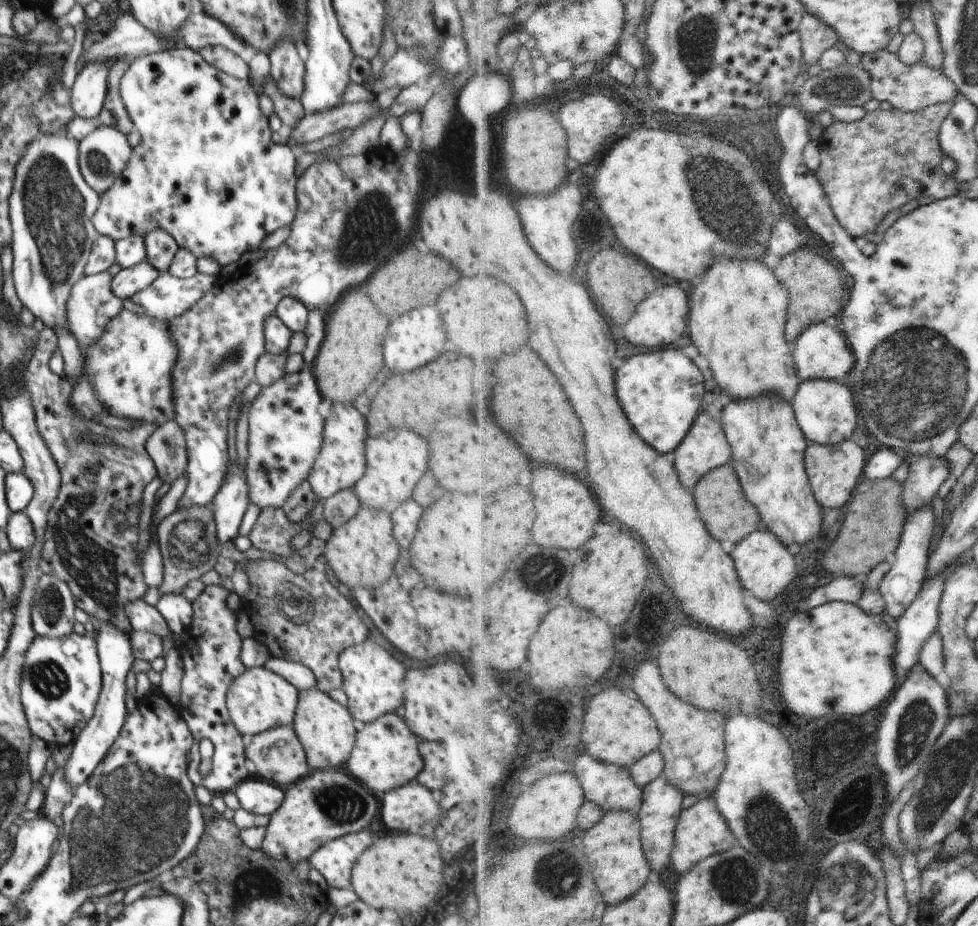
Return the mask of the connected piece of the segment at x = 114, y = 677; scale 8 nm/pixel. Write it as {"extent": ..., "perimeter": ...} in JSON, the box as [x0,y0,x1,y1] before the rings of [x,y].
{"extent":[64,622,136,789],"perimeter":[[[102,622],[97,631],[96,648],[102,670],[102,690],[92,720],[80,732],[76,742],[73,742],[72,754],[66,763],[64,770],[64,780],[72,786],[73,789],[86,784],[86,780],[92,776],[92,773],[98,770],[98,764],[106,756],[108,749],[120,734],[127,716],[126,710],[126,677],[130,669],[133,668],[136,656],[132,654],[132,642],[130,634],[118,630],[110,622]]]}

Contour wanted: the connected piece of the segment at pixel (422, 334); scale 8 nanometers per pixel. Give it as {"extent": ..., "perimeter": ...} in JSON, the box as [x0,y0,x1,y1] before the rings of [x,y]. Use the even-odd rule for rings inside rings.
{"extent":[383,306,446,372],"perimeter":[[[432,306],[414,308],[412,312],[398,316],[388,325],[383,348],[384,362],[394,372],[410,372],[424,366],[426,362],[432,362],[438,354],[442,354],[444,344],[446,344],[446,334],[438,310]]]}

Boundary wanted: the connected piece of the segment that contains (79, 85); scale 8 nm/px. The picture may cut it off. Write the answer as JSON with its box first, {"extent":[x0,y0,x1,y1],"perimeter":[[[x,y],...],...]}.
{"extent":[72,63,111,118],"perimeter":[[[111,63],[85,64],[76,75],[72,87],[72,110],[80,118],[96,118],[104,106],[108,94],[108,75]]]}

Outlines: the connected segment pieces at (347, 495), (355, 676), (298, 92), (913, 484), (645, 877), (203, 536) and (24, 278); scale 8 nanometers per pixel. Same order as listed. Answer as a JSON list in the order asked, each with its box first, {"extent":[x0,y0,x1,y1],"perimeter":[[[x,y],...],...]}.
[{"extent":[322,489,362,530],"perimeter":[[[353,489],[336,492],[328,500],[322,500],[322,503],[324,520],[330,524],[333,530],[346,526],[352,518],[356,518],[356,514],[362,508]]]},{"extent":[338,638,406,724],"perimeter":[[[368,638],[362,644],[350,646],[340,653],[338,668],[343,676],[341,688],[348,698],[347,709],[353,718],[366,724],[374,722],[388,712],[400,712],[404,704],[406,669],[380,644]]]},{"extent":[267,40,304,98],"perimeter":[[[280,40],[267,54],[271,62],[270,75],[276,88],[288,98],[300,98],[304,92],[304,64],[303,54],[298,54],[298,47],[292,40]]]},{"extent":[904,456,950,515],"perimeter":[[[912,456],[910,478],[905,482],[904,502],[910,515],[928,506],[936,496],[938,488],[950,474],[950,464],[945,457]]]},{"extent":[581,811,653,907],"perimeter":[[[632,811],[610,812],[610,814],[606,814],[604,820],[598,826],[586,832],[581,845],[584,847],[588,859],[594,867],[596,880],[610,907],[618,906],[618,904],[626,904],[628,900],[632,900],[648,884],[648,881],[651,880],[653,868],[643,845],[643,824],[641,816],[634,816]]]},{"extent":[158,506,221,594],"perimeter":[[[212,506],[177,508],[158,525],[158,543],[163,558],[163,581],[159,593],[182,594],[188,582],[198,580],[214,569],[221,554],[221,543],[216,536],[216,518]]]},{"extent":[8,134,100,331],"perimeter":[[[42,134],[28,148],[16,164],[14,186],[8,200],[10,226],[12,226],[12,278],[16,294],[23,306],[42,321],[45,327],[55,331],[58,326],[68,330],[68,298],[72,286],[84,276],[92,244],[100,236],[92,224],[92,216],[100,204],[99,194],[86,184],[79,166],[79,142],[69,134],[50,136]]]}]

